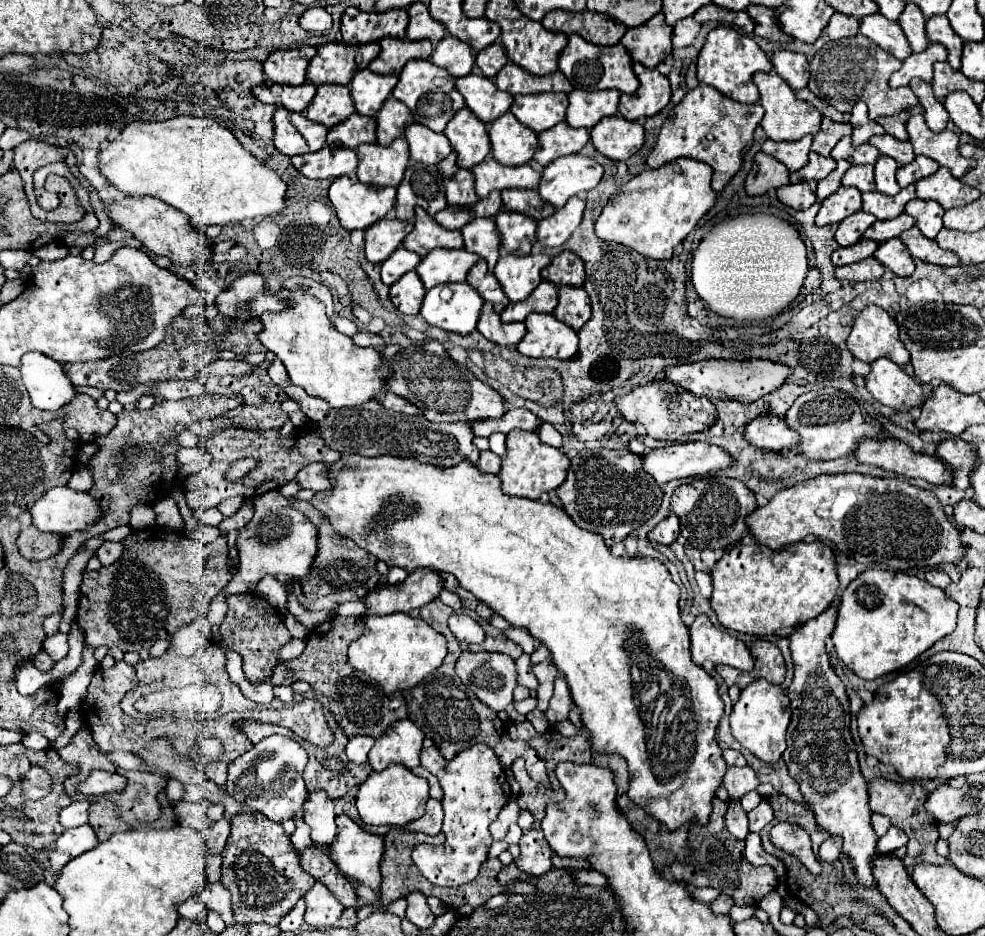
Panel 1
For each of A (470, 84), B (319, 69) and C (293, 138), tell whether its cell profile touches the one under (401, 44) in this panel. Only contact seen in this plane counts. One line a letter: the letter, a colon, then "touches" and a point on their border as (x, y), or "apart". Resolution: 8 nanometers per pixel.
A: apart
B: touches (378, 53)
C: apart

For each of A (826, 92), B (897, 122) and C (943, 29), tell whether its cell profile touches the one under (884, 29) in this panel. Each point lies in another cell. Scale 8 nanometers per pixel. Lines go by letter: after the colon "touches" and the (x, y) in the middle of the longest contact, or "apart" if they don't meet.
A: touches (880, 46)
B: apart
C: apart

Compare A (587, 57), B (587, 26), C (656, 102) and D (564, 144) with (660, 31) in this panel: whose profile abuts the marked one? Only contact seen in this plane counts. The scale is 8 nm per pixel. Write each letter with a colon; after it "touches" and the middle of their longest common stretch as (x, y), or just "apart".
A: touches (628, 51)
B: touches (623, 35)
C: touches (644, 65)
D: apart

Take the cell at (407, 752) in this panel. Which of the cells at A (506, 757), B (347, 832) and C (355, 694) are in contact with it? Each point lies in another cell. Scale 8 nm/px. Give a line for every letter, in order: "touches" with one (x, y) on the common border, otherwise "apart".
A: touches (417, 726)
B: apart
C: touches (390, 726)

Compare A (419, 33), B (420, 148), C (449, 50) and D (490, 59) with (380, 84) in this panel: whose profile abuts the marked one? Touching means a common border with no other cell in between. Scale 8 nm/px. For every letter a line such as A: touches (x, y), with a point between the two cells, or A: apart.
A: apart
B: apart
C: apart
D: apart

